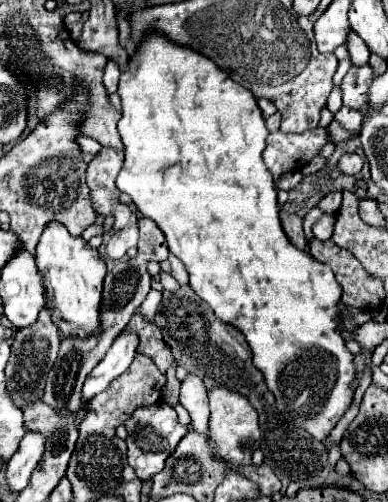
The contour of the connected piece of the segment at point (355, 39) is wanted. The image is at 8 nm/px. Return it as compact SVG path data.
M349 31L347 35L347 51L351 55L351 63L355 65L363 65L369 61L369 49L367 45L363 43L363 39L359 35L355 35L355 31Z

